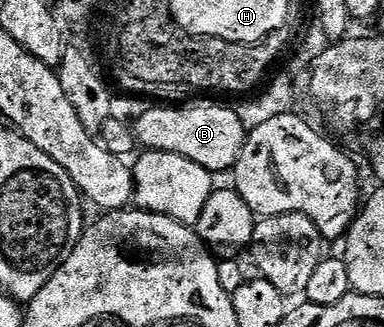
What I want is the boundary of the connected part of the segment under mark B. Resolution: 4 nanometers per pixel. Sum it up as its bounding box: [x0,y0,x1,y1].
[135,107,247,173]

